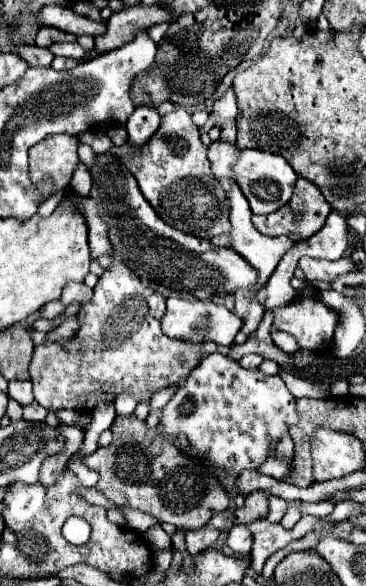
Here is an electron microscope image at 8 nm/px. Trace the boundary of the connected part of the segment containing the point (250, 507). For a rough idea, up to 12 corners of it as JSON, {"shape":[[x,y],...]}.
{"shape":[[250,492],[232,524],[252,524],[268,514],[270,492]]}

